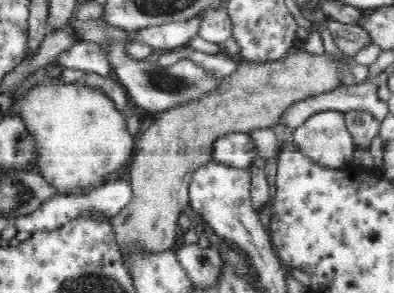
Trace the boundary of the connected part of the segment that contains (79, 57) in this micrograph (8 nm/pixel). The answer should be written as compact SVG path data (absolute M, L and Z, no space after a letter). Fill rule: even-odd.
M80 41L60 54L54 64L59 64L63 69L85 70L100 76L109 76L112 70L106 54L107 48L101 48L100 44Z

